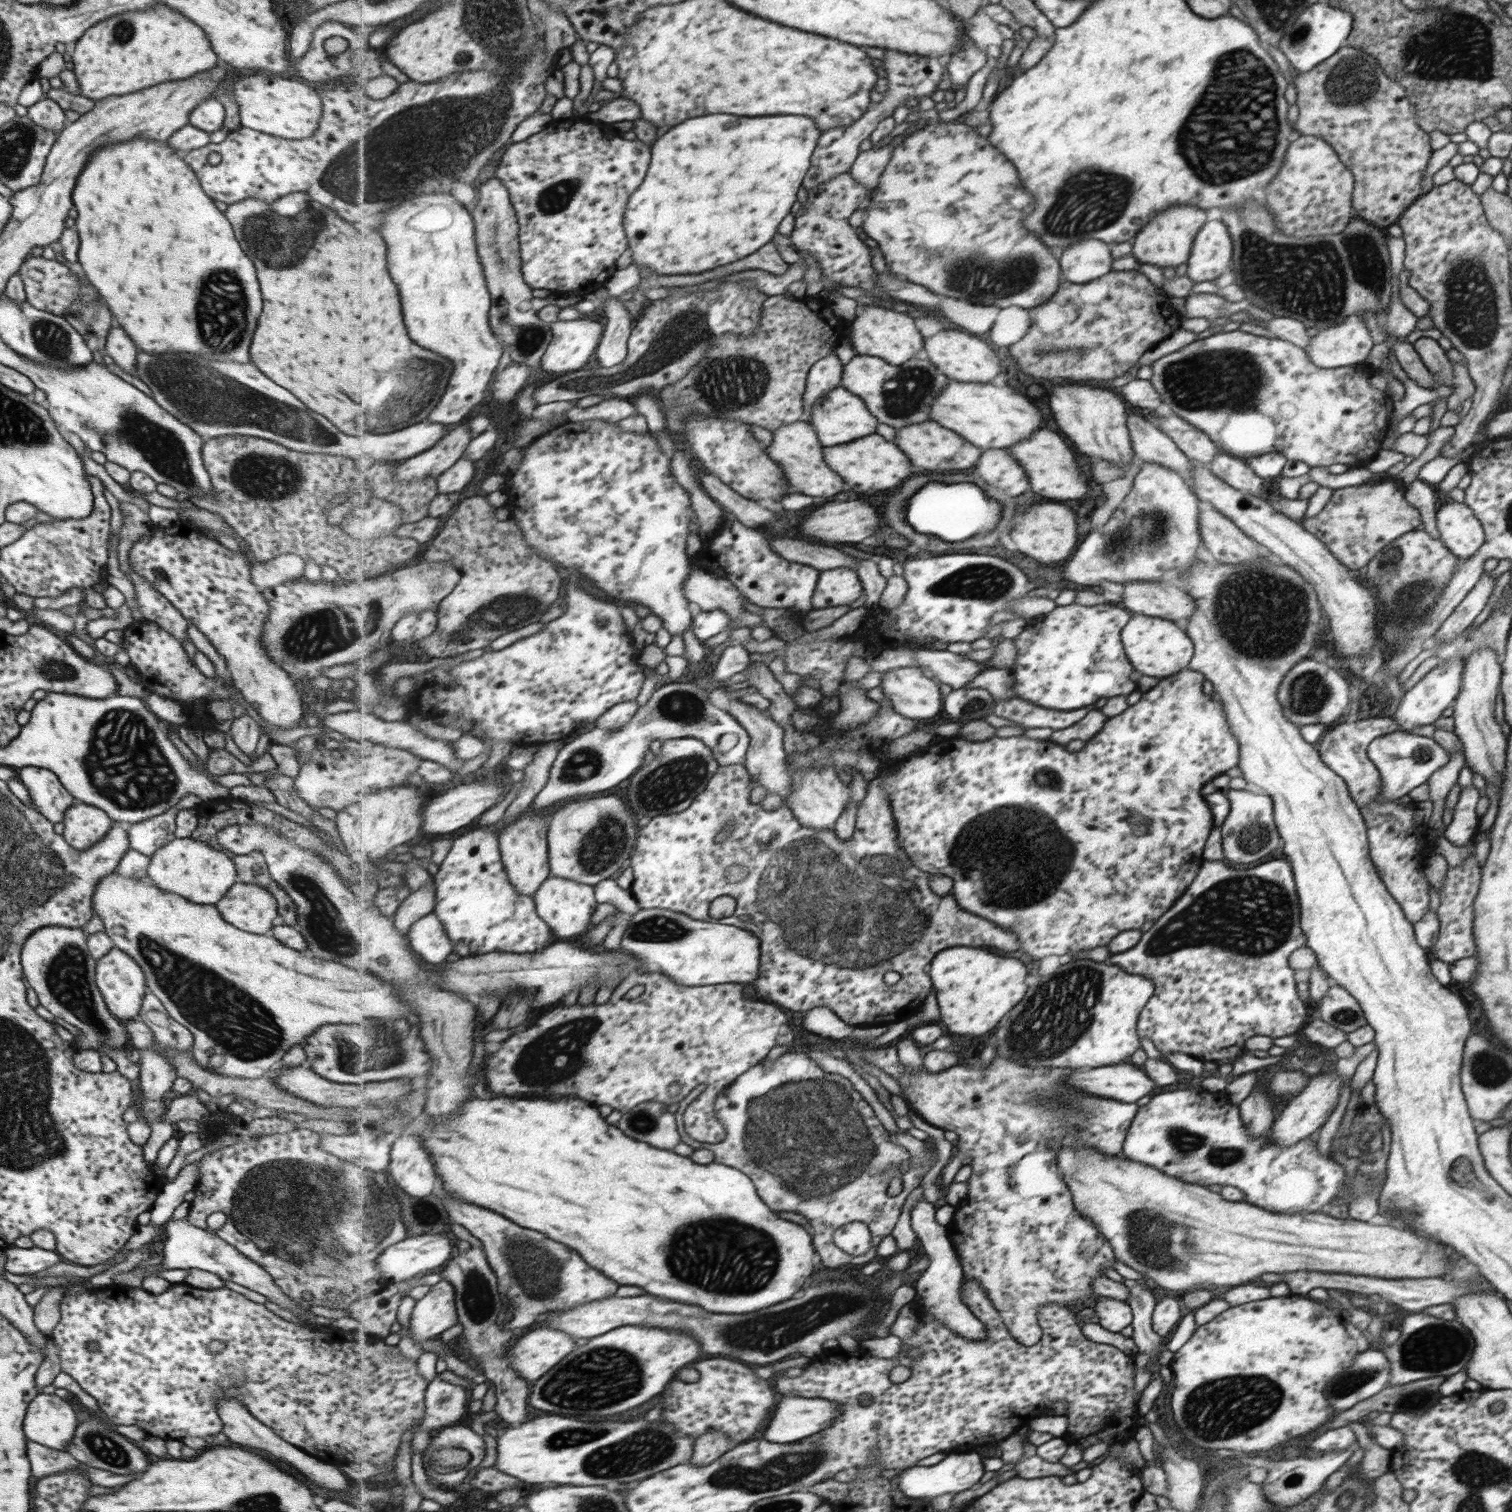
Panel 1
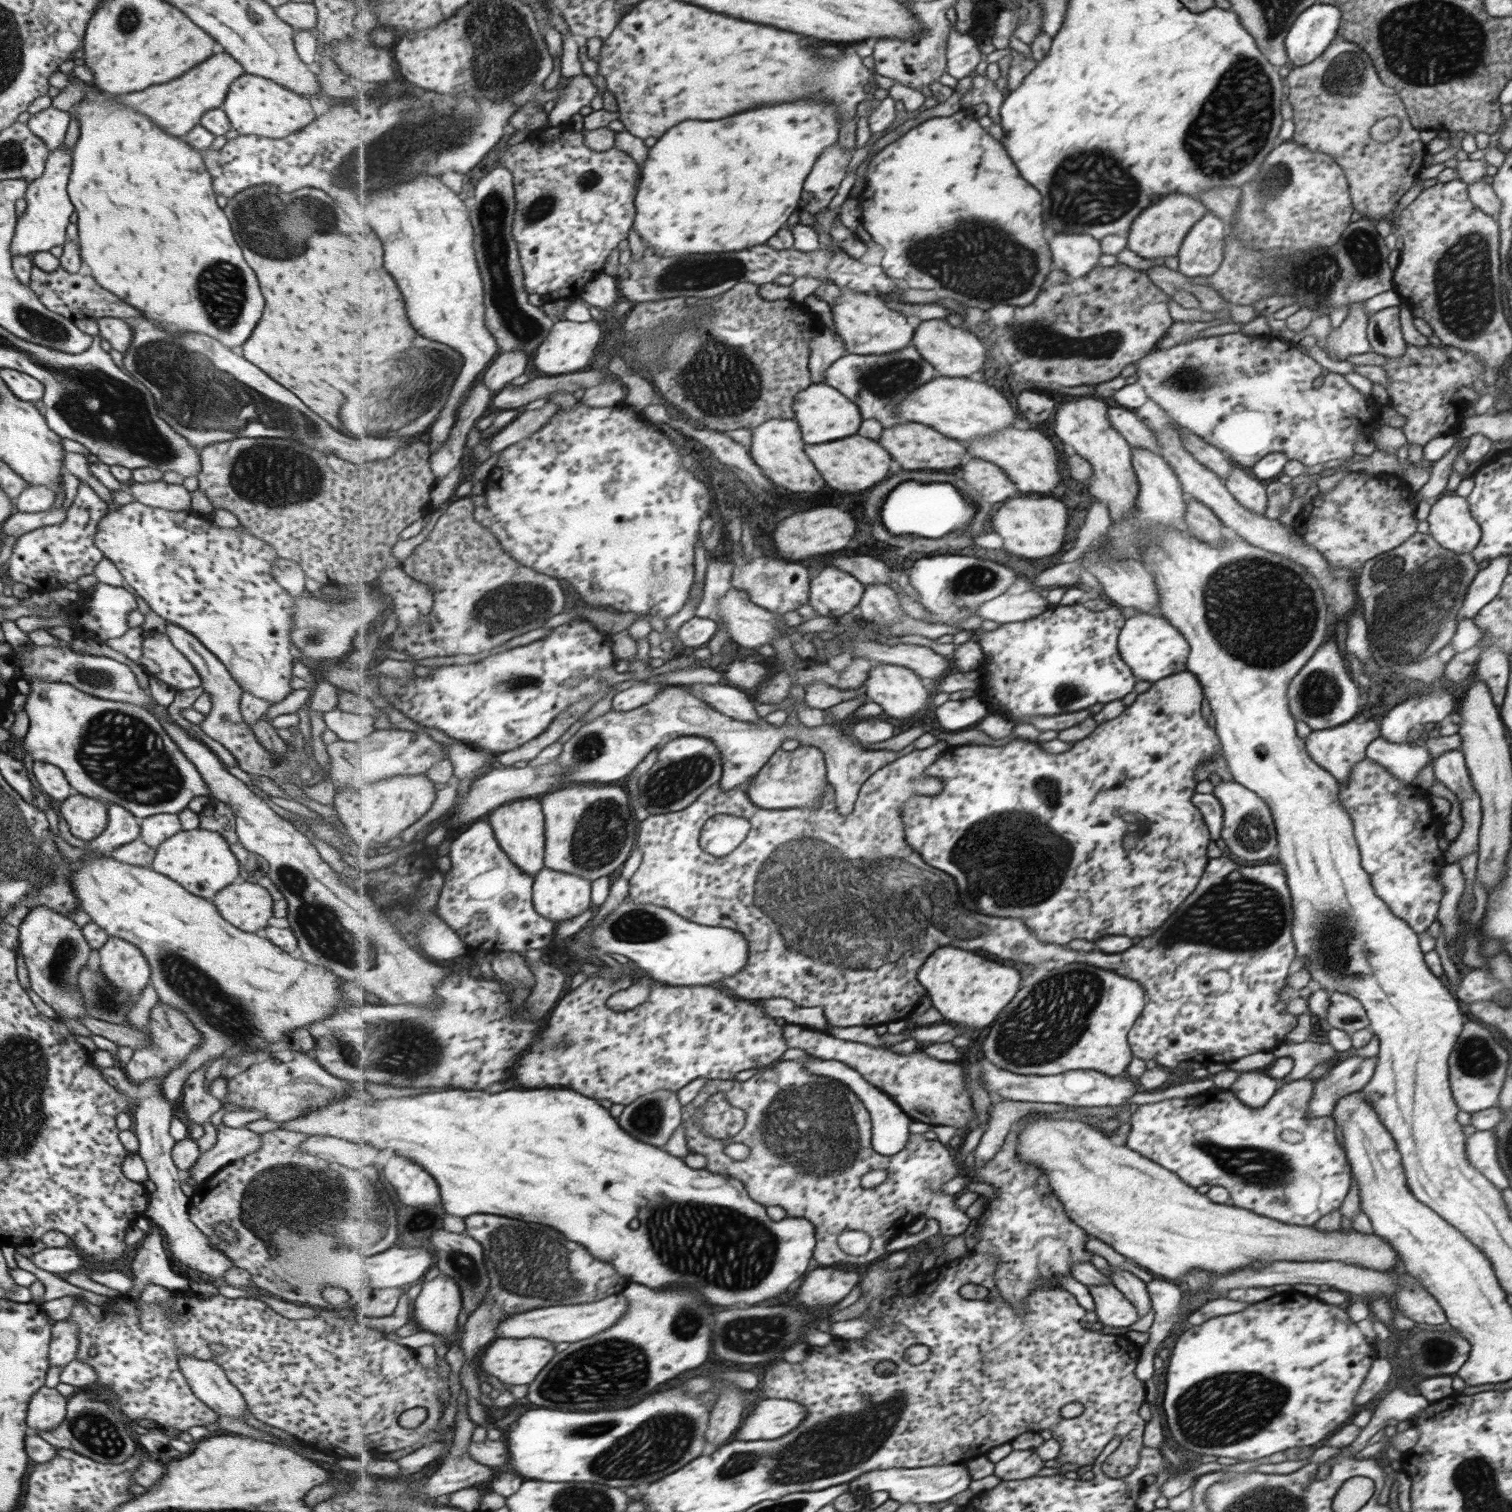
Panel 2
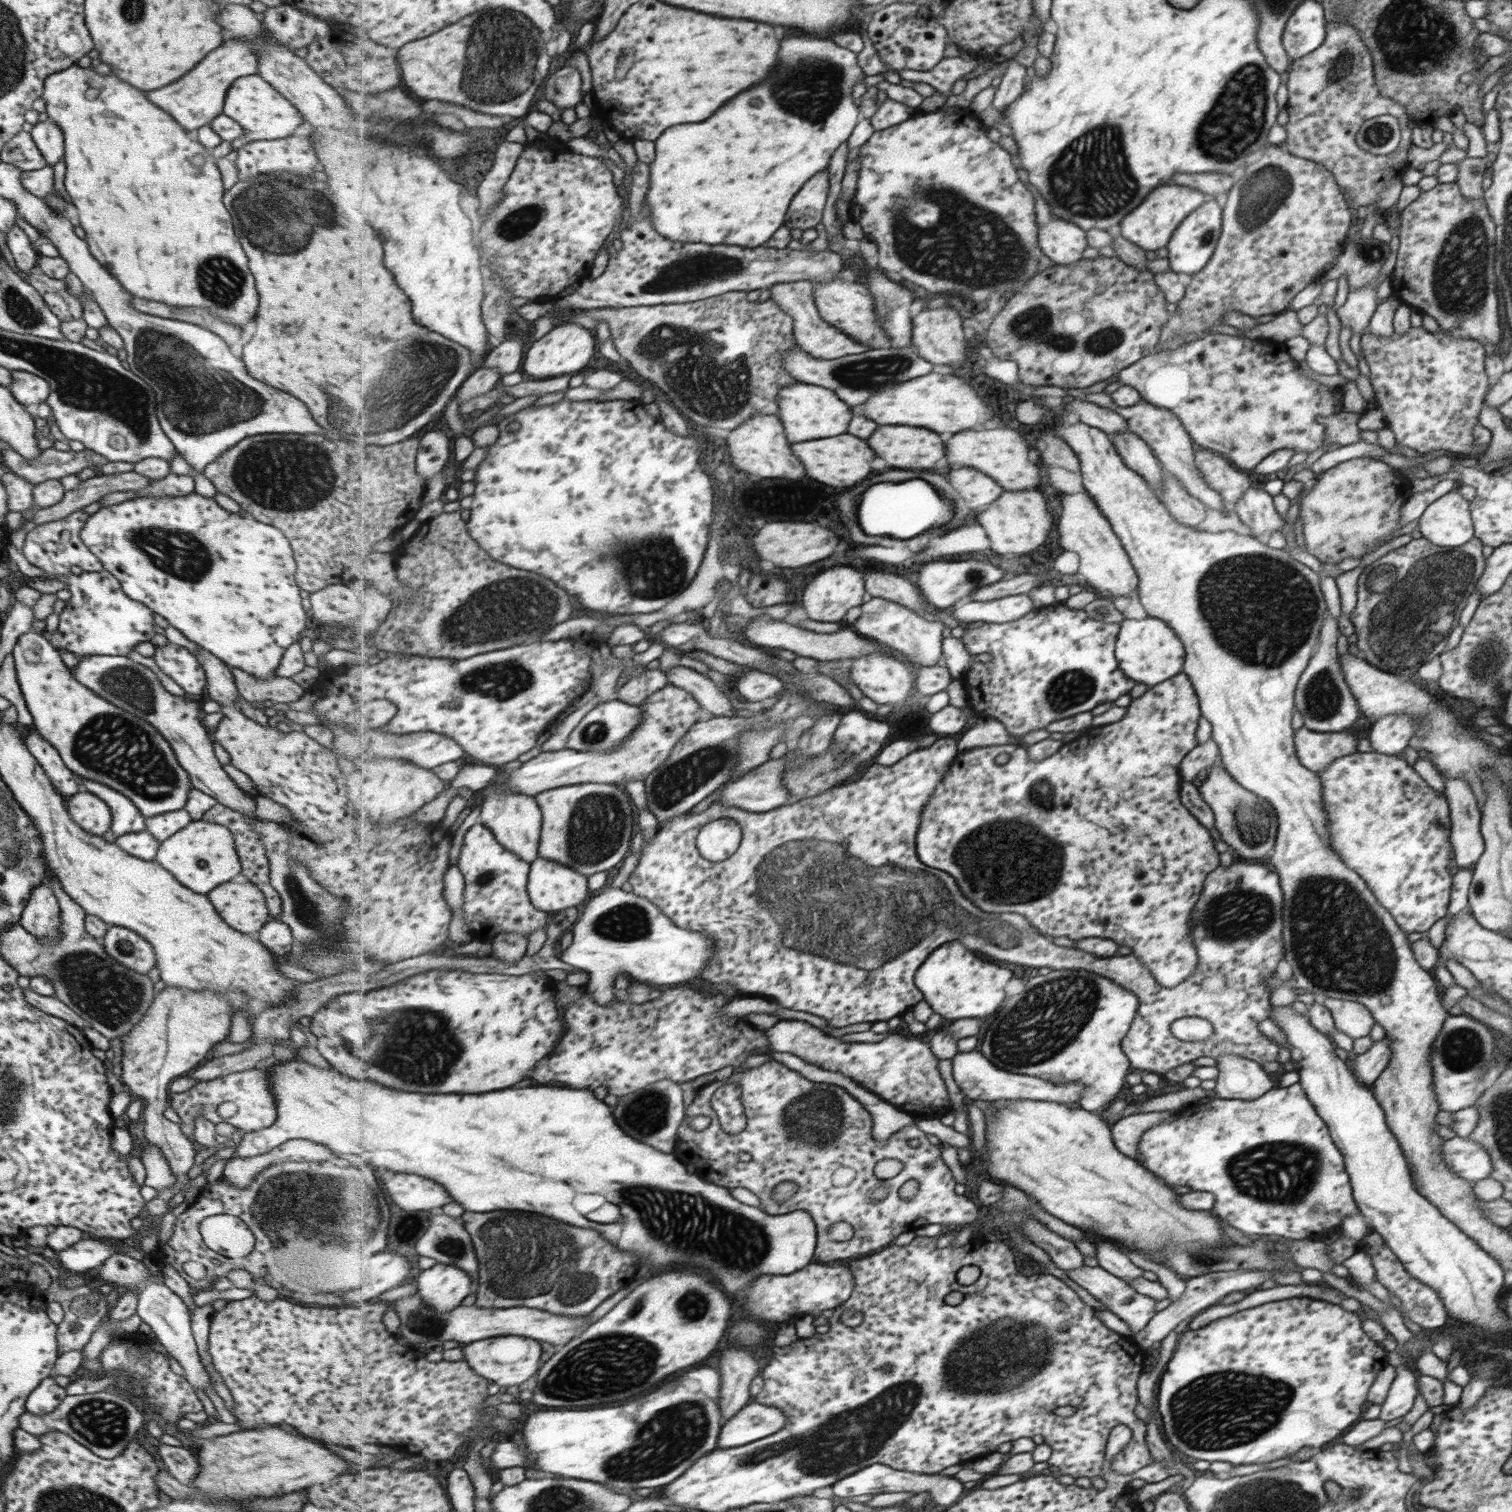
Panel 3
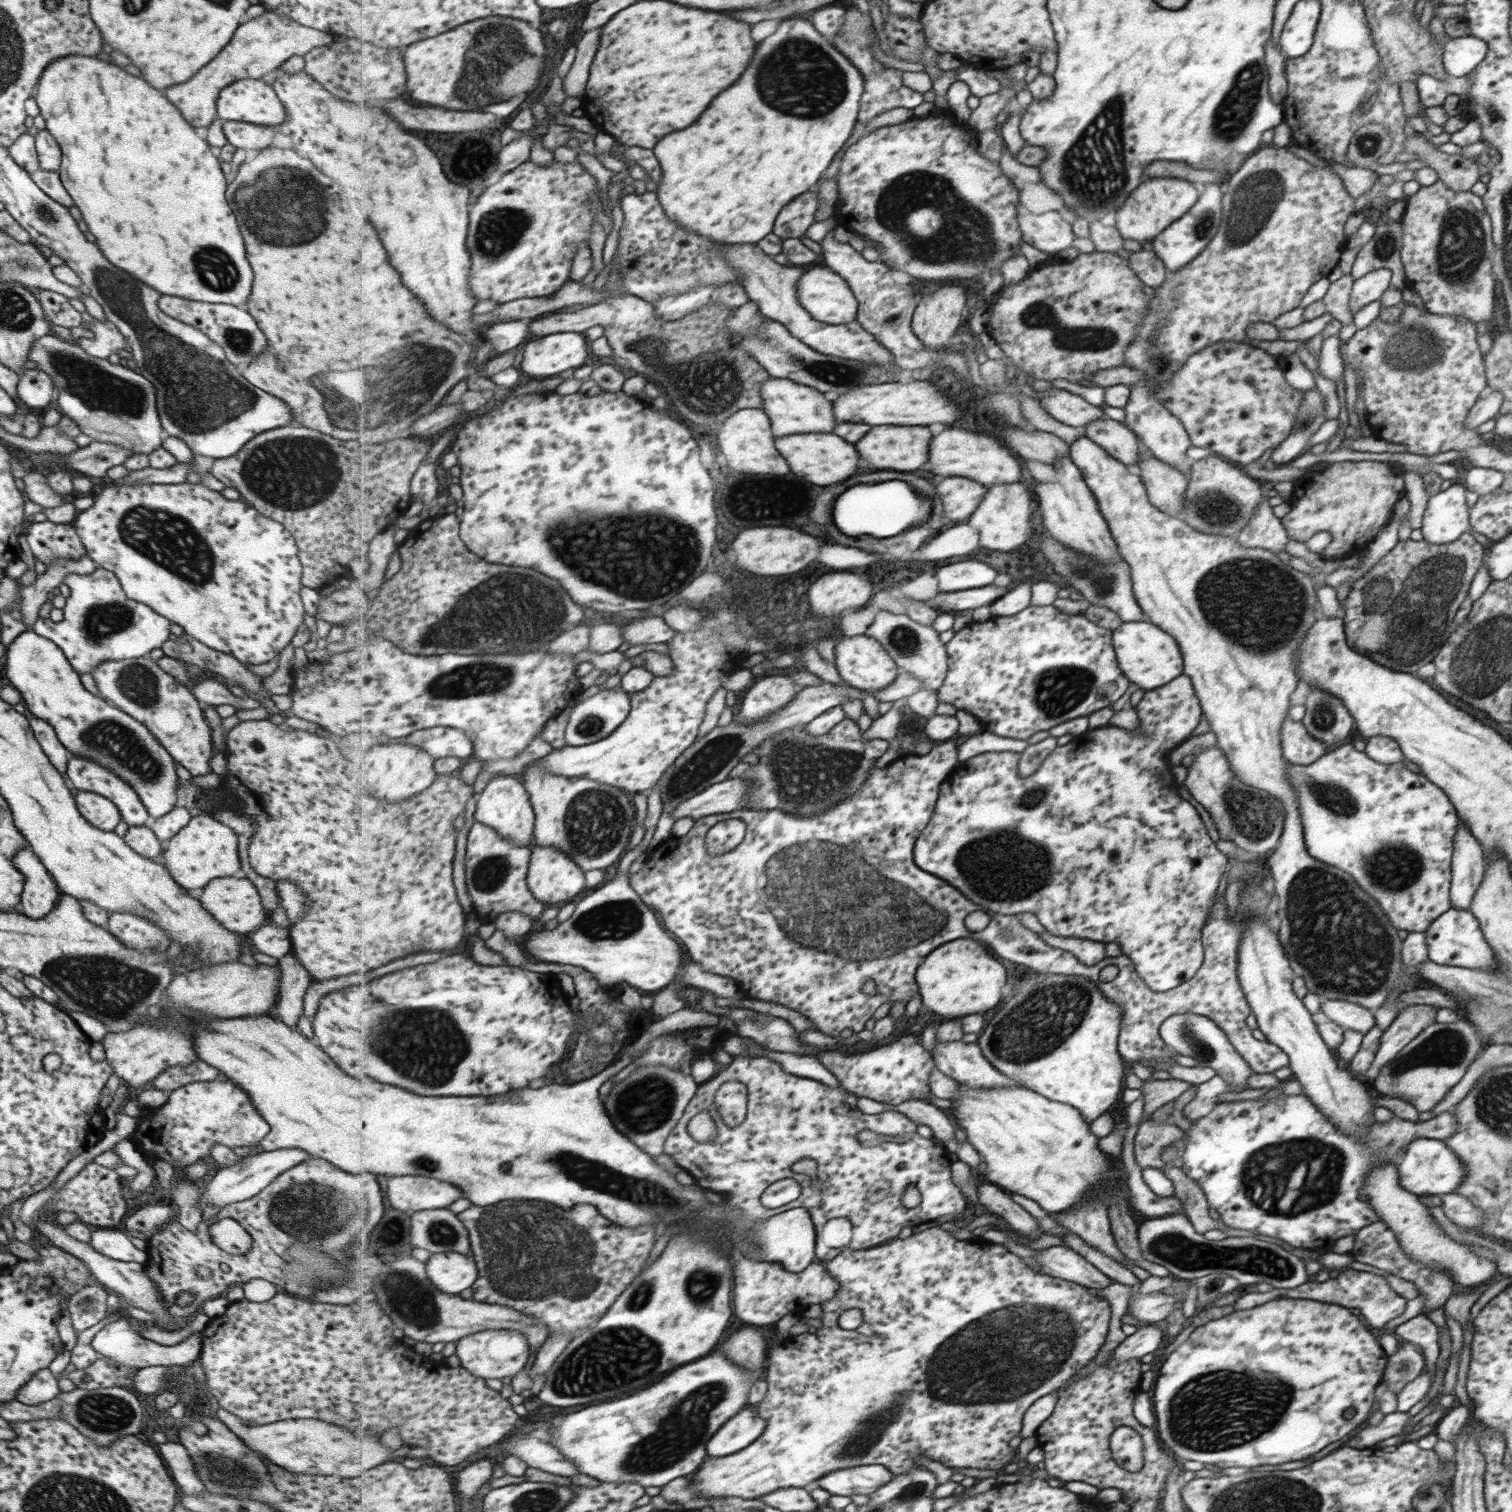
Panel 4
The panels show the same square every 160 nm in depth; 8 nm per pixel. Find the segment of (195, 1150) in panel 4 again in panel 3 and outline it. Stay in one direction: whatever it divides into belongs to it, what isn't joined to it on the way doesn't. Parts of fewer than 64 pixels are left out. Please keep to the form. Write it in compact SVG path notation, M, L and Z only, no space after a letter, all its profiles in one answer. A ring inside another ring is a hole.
M289 1049L278 1051L278 1054L274 1057L268 1060L273 1063L264 1061L251 1070L226 1074L213 1080L199 1081L189 1090L179 1092L179 1094L169 1093L168 1105L179 1116L180 1131L191 1140L196 1116L202 1116L214 1125L219 1124L219 1122L227 1122L227 1124L231 1124L239 1130L240 1133L253 1132L271 1126L276 1117L276 1106L275 1099L271 1095L271 1085L268 1084L270 1081L268 1080L268 1068L281 1061L290 1061L295 1057L295 1051ZM274 1057L282 1058L275 1059ZM229 1102L231 1102L231 1106L235 1105L235 1114L225 1116L225 1118L219 1116L219 1108L223 1104L229 1104Z

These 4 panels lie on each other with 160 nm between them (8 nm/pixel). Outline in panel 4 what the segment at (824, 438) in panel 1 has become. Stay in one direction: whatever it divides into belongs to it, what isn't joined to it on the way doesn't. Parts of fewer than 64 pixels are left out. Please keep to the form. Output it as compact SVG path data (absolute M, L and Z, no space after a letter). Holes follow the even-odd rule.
M773 376L763 384L764 411L772 418L772 430L777 437L790 434L831 432L837 426L833 395L805 386L791 379L778 379Z

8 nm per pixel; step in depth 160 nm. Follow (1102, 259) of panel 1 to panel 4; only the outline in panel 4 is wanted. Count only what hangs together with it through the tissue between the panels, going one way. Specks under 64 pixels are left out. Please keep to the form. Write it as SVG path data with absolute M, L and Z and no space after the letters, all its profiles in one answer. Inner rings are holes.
M1019 204L1019 221L1023 241L1044 252L1048 256L1067 250L1075 237L1071 232L1069 218L1063 218L1058 212L1049 211L1041 214L1030 213L1023 205Z

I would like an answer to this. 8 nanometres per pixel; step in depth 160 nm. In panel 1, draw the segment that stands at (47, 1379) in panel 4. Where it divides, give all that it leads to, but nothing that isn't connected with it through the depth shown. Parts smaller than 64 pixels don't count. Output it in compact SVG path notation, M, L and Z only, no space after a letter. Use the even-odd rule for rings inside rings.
M37 1393L27 1405L22 1431L26 1440L61 1450L71 1444L77 1420L73 1408L53 1393Z

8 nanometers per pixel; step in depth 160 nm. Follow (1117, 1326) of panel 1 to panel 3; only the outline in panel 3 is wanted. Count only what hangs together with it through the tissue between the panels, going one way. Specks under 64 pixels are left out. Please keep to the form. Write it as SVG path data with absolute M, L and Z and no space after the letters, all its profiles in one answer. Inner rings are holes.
M1083 1265L1082 1267L1068 1270L1066 1274L1077 1286L1081 1286L1084 1294L1093 1300L1095 1304L1101 1305L1103 1309L1109 1310L1119 1320L1127 1323L1131 1330L1131 1338L1135 1333L1139 1333L1141 1329L1145 1328L1149 1318L1152 1318L1156 1313L1154 1307L1156 1300L1154 1298L1135 1292L1124 1279L1109 1274L1109 1271L1103 1270L1099 1265L1093 1267Z

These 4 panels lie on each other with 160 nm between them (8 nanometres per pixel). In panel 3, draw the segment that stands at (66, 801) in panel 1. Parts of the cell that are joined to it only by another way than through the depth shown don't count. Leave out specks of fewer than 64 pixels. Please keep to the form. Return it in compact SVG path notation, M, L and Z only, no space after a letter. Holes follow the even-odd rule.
M27 729L24 735L26 750L35 758L53 788L65 798L77 793L77 784L73 773L63 764L59 754L53 747L49 746L46 740L43 740L39 733L32 729Z

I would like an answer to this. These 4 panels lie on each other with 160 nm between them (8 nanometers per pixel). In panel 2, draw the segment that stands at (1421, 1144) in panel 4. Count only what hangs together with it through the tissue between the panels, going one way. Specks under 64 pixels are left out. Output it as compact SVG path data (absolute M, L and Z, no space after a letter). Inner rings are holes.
M1493 1129L1475 1131L1466 1140L1467 1157L1473 1167L1503 1192L1508 1182L1497 1162L1496 1142Z

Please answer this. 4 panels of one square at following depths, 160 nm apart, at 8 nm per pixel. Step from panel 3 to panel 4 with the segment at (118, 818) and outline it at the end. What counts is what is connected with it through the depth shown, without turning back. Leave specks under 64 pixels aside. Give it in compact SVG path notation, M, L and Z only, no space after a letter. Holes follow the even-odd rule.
M69 755L64 776L73 791L93 791L113 802L120 820L129 827L141 826L147 820L146 808L137 793L112 770L91 760Z

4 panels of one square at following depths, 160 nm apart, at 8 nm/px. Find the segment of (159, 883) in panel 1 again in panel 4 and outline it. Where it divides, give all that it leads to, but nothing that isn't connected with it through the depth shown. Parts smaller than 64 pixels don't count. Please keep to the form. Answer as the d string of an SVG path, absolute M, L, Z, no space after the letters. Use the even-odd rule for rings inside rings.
M209 813L190 817L190 821L183 828L180 828L169 840L163 842L163 848L163 866L170 877L190 893L201 890L213 878L232 877L240 868L235 833L231 828L211 817Z

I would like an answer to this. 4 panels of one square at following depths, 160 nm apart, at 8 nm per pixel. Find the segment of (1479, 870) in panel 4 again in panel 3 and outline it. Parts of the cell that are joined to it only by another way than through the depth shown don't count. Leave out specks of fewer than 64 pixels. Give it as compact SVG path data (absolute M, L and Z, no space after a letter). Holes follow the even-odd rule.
M1447 776L1442 779L1452 817L1449 842L1453 845L1454 864L1456 869L1472 870L1484 849L1480 833L1480 809L1473 790L1465 781L1447 779Z

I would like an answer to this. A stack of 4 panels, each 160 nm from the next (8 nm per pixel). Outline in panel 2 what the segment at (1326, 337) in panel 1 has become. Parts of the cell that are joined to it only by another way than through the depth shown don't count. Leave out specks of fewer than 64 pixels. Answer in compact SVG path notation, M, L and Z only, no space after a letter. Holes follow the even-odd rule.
M1364 301L1348 304L1348 312L1337 328L1331 328L1326 340L1327 354L1335 353L1340 360L1352 354L1370 352L1366 339L1368 314L1363 309Z

